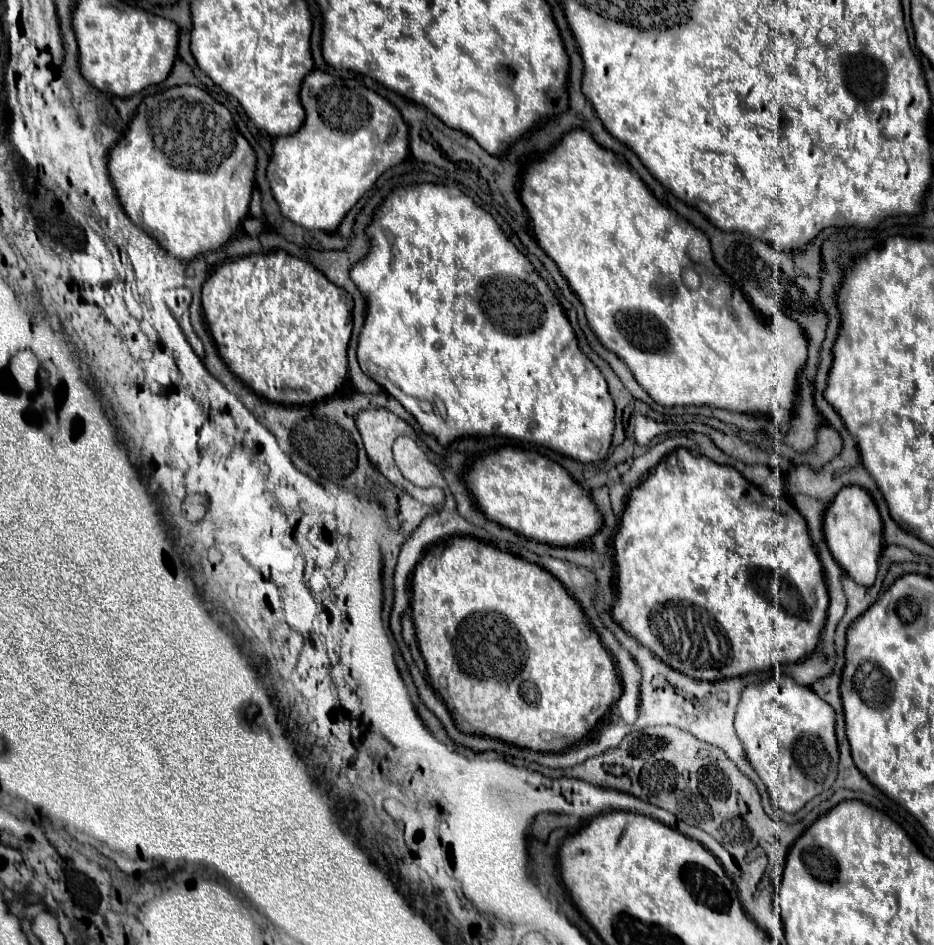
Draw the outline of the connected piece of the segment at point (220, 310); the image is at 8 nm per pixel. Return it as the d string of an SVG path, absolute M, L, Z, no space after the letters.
M284 250L250 254L250 256L242 256L242 258L236 258L232 262L226 262L220 268L216 268L212 272L212 276L204 282L204 286L202 286L202 308L204 308L204 318L206 318L206 324L210 328L212 338L216 342L220 358L224 360L228 370L234 376L238 376L248 388L252 388L258 396L262 396L262 398L266 398L270 402L278 402L278 404L312 404L316 400L332 396L342 386L342 382L346 380L346 372L348 372L346 348L348 348L348 340L350 340L350 334L352 334L352 316L350 316L348 304L346 304L346 296L344 296L342 288L332 284L310 262L304 262L304 260L296 258L296 256L290 256Z

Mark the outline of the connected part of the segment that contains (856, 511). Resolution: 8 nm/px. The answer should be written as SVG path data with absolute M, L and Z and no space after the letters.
M842 488L824 512L824 538L840 568L858 584L874 584L878 572L878 554L882 550L882 520L876 504L864 488Z

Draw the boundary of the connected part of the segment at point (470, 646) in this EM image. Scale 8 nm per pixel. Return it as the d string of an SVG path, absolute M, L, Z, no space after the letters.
M452 536L448 540L436 542L426 556L418 562L412 578L412 622L414 622L414 632L418 640L418 648L426 660L428 668L428 680L436 692L442 690L444 684L444 696L446 696L446 706L464 734L478 734L478 736L488 736L496 738L520 748L530 748L534 752L562 752L570 748L574 742L584 738L584 734L608 712L608 708L620 698L622 686L620 678L616 674L614 662L606 648L602 646L600 638L594 638L594 630L588 624L584 612L576 604L576 600L566 592L566 588L544 568L538 564L526 562L518 556L512 556L508 552L502 552L486 542L480 542L476 538L464 538L464 536Z

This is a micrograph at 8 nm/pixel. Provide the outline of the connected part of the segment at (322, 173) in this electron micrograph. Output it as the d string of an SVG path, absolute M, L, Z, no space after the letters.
M312 70L300 88L300 102L306 112L302 128L288 136L278 136L272 144L272 158L266 170L270 190L282 214L308 230L334 232L346 212L364 196L382 172L400 164L408 156L408 128L400 112L382 96L354 80L342 80L322 70Z

